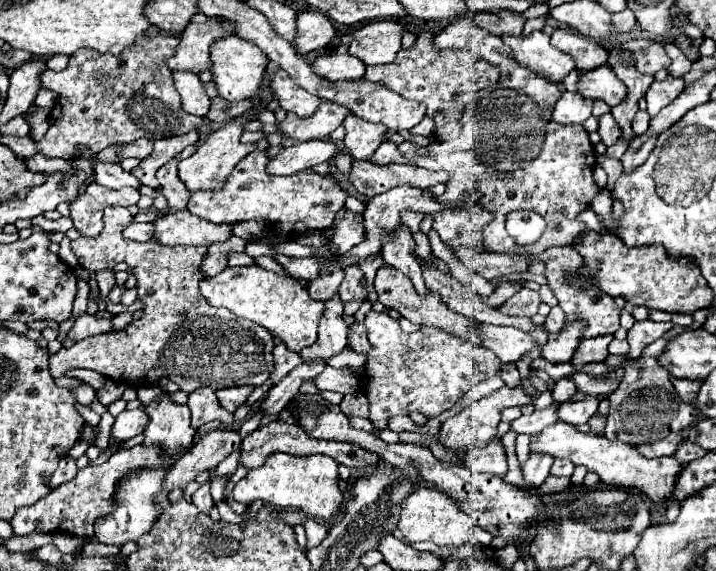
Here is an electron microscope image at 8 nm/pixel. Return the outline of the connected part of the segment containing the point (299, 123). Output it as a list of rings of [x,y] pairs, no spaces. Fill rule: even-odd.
[[[322,101],[320,107],[312,113],[312,117],[300,119],[294,113],[286,113],[286,119],[278,125],[284,137],[294,141],[310,141],[310,139],[326,139],[342,121],[350,115],[344,105],[334,101]]]

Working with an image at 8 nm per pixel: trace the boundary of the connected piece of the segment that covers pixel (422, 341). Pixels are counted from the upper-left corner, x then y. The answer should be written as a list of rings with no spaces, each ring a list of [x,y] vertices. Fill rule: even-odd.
[[[368,311],[364,327],[372,349],[368,351],[366,375],[360,379],[360,385],[366,389],[370,407],[368,419],[376,429],[386,429],[390,417],[410,415],[412,411],[436,417],[450,409],[474,385],[498,375],[500,359],[490,349],[462,343],[460,339],[434,327],[404,333],[398,321],[384,311]]]

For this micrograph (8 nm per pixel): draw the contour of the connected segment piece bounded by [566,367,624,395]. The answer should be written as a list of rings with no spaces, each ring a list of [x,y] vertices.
[[[622,367],[608,375],[608,379],[602,379],[602,377],[592,378],[582,372],[567,375],[566,377],[572,377],[577,384],[579,390],[588,394],[610,394],[617,389],[617,385],[621,382],[624,373],[622,373]]]

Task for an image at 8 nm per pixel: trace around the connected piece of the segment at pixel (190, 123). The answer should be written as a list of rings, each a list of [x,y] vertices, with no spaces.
[[[166,33],[140,35],[136,37],[134,45],[126,47],[120,55],[100,55],[92,49],[78,49],[70,57],[70,63],[64,71],[54,73],[48,69],[46,75],[42,75],[42,85],[46,89],[56,91],[58,101],[48,117],[50,127],[46,135],[36,143],[38,151],[46,157],[74,159],[80,153],[80,147],[88,147],[92,153],[100,153],[102,149],[114,143],[134,143],[140,137],[154,141],[154,139],[186,133],[192,127],[200,129],[202,117],[186,115],[186,111],[182,111],[178,91],[172,83],[172,71],[166,67],[166,59],[174,53],[176,45],[178,45],[176,35],[166,35]]]

